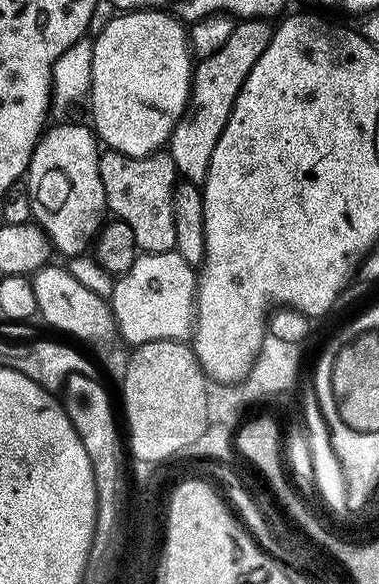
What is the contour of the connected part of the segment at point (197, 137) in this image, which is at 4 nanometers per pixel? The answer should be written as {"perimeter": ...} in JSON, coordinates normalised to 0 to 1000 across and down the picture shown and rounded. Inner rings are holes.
{"perimeter":[[[683,29],[628,34],[599,74],[551,99],[517,106],[509,140],[499,146],[499,176],[441,243],[441,260],[451,272],[462,272],[467,295],[491,312],[538,312],[557,286],[567,245],[578,245],[588,217],[599,217],[599,204],[620,183],[620,170],[652,128],[662,128],[662,115],[673,115],[673,108],[683,108],[683,94],[704,87],[704,74],[715,74],[720,51],[723,45],[707,34]]]}

